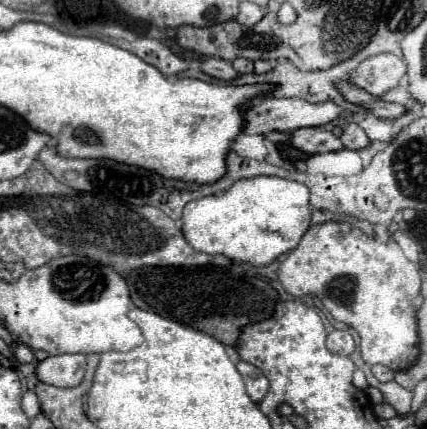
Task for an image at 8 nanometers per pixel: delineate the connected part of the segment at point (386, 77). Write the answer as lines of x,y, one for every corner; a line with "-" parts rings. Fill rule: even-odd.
379,53
365,59
349,75
349,81
375,97
383,97
387,91
397,87
405,71
407,71
407,65
401,57
393,53

